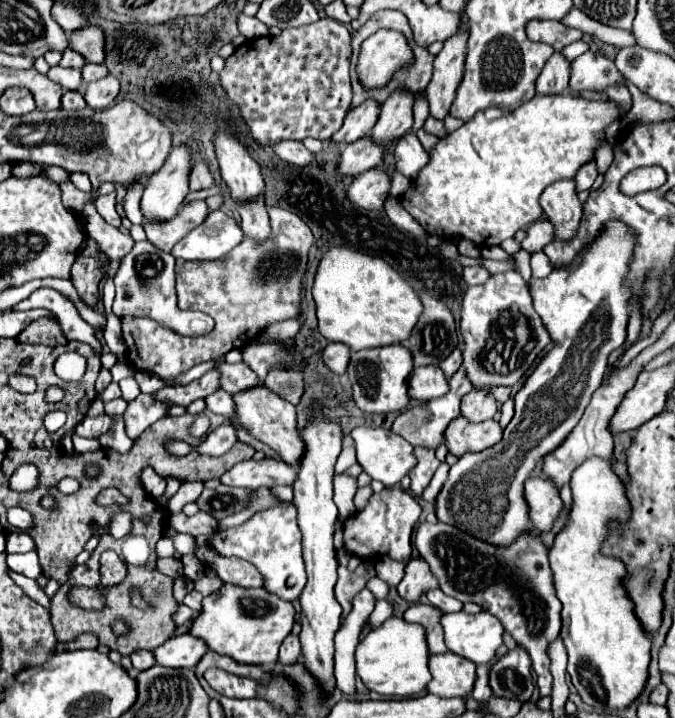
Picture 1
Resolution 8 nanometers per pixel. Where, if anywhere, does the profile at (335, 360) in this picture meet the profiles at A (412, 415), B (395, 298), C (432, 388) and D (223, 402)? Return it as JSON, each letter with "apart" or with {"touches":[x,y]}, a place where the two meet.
{"A":"apart","B":{"touches":[342,343]},"C":"apart","D":"apart"}

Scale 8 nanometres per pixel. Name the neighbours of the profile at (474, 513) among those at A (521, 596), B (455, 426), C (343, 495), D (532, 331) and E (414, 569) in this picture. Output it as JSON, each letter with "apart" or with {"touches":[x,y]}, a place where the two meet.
{"A":{"touches":[482,539]},"B":{"touches":[484,449]},"C":"apart","D":{"touches":[538,313]},"E":"apart"}

